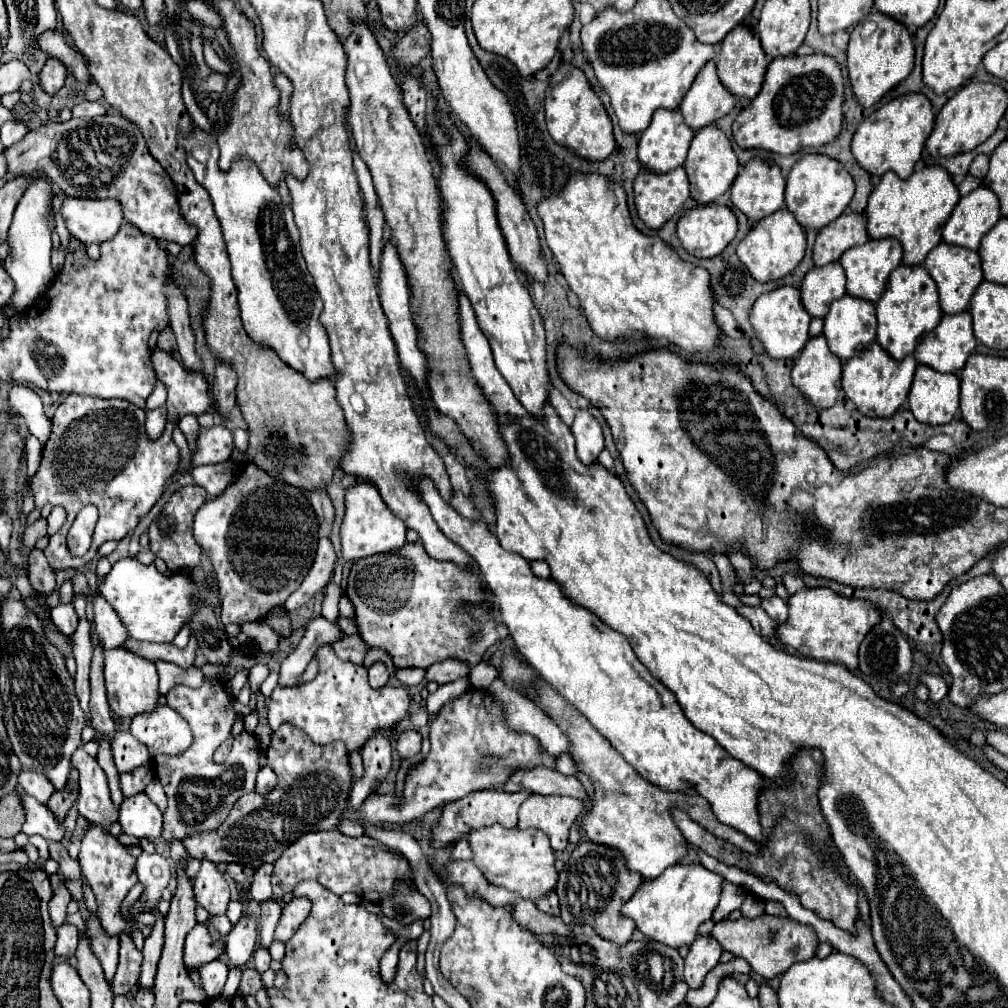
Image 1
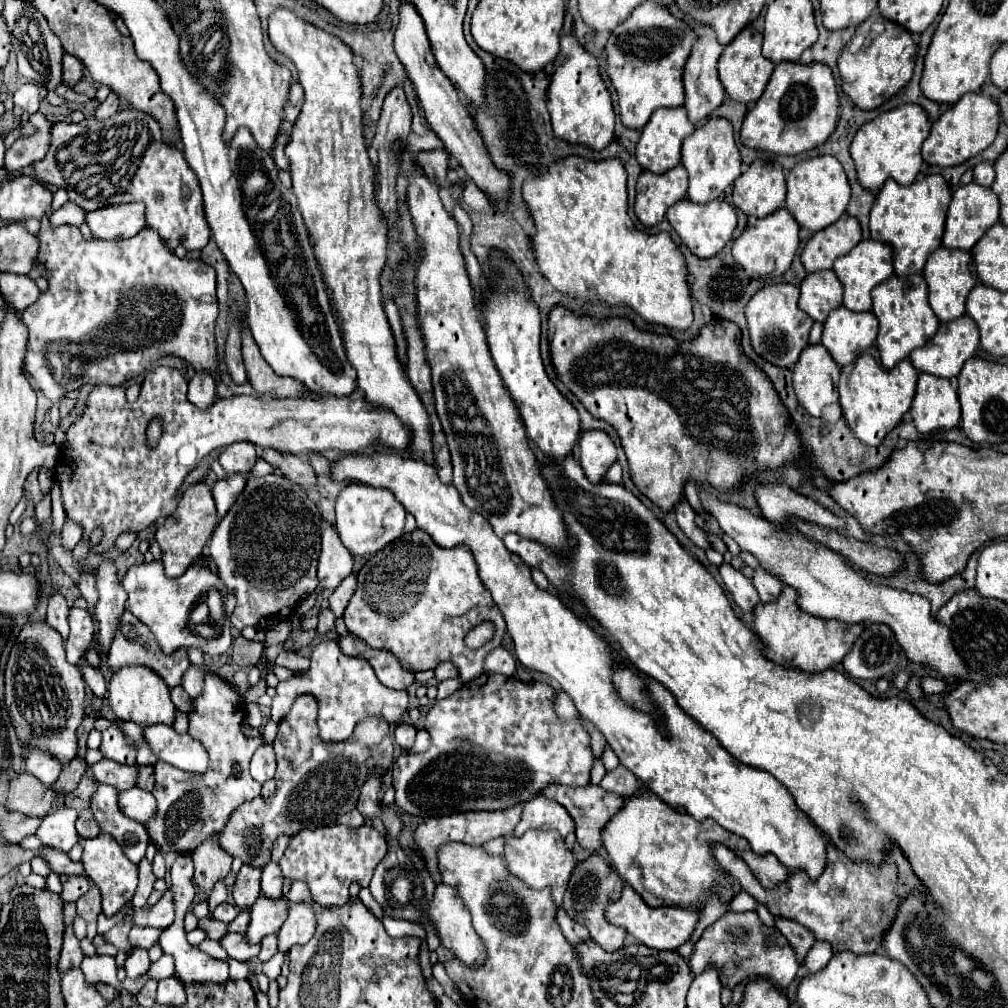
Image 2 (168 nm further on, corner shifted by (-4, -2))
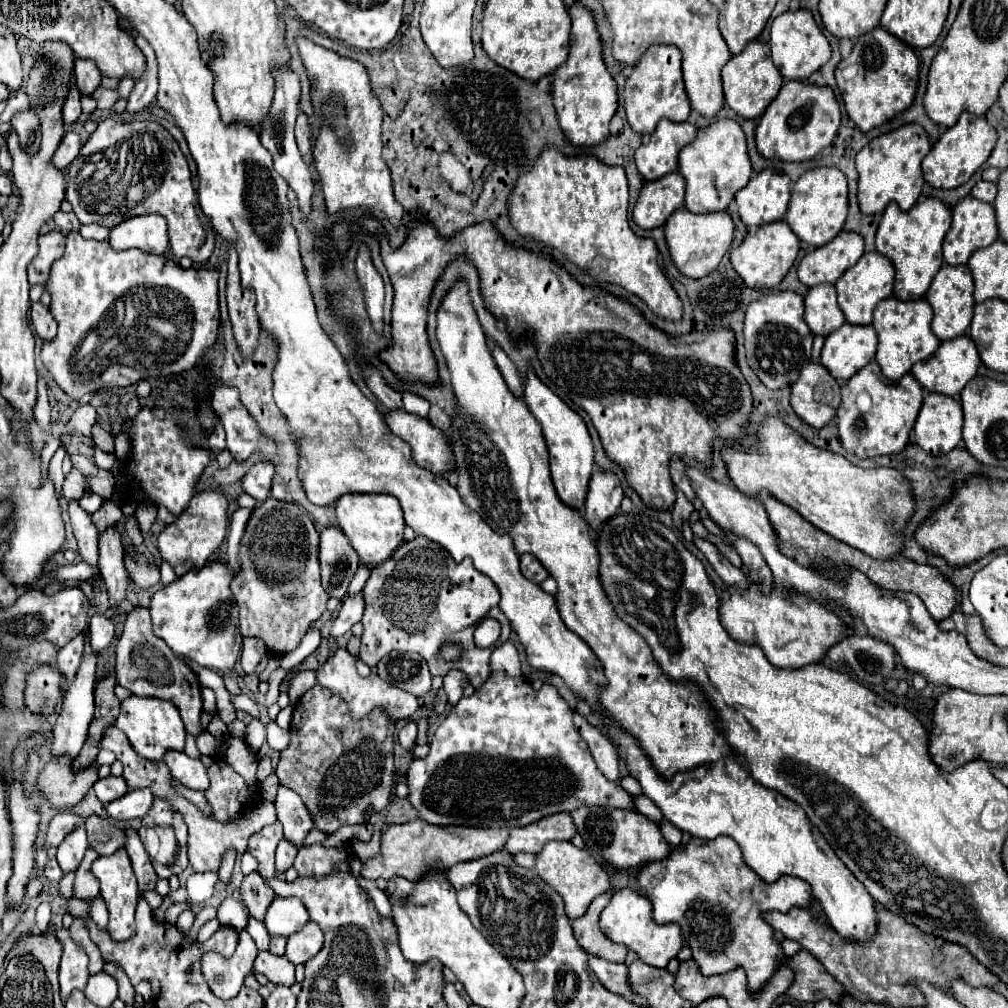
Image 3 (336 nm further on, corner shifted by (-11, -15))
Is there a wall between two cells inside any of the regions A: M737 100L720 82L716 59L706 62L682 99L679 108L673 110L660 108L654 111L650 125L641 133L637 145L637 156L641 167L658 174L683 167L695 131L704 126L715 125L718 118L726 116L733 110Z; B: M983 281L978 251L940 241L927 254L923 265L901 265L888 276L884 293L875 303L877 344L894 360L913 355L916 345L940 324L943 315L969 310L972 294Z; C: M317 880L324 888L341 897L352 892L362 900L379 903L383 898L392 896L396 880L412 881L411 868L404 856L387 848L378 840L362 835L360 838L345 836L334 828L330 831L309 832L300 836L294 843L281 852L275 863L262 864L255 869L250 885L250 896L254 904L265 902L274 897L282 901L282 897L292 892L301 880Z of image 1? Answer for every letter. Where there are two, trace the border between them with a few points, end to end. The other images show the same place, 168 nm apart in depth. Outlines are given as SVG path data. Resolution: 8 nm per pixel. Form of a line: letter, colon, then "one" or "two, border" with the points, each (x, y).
A: two, border (679, 108), (683, 120), (694, 131)
B: two, border (923, 265), (922, 267), (935, 285), (939, 307), (943, 314)
C: two, border (275, 863), (270, 874), (270, 887), (273, 896)

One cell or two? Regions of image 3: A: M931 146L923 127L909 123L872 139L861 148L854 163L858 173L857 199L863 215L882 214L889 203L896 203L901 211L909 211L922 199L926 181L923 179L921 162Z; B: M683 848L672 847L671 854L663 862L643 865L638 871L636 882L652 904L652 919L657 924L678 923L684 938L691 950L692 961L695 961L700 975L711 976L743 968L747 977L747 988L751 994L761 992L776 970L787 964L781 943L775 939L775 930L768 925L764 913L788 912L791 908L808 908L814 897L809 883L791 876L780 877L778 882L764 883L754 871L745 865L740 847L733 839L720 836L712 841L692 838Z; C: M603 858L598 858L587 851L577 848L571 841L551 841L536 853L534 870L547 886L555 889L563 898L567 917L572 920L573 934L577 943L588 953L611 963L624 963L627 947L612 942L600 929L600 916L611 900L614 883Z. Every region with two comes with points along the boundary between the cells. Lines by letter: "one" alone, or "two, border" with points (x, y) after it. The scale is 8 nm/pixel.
A: one
B: one
C: two, border (611, 894), (608, 892), (600, 894), (588, 905), (581, 915), (572, 920)

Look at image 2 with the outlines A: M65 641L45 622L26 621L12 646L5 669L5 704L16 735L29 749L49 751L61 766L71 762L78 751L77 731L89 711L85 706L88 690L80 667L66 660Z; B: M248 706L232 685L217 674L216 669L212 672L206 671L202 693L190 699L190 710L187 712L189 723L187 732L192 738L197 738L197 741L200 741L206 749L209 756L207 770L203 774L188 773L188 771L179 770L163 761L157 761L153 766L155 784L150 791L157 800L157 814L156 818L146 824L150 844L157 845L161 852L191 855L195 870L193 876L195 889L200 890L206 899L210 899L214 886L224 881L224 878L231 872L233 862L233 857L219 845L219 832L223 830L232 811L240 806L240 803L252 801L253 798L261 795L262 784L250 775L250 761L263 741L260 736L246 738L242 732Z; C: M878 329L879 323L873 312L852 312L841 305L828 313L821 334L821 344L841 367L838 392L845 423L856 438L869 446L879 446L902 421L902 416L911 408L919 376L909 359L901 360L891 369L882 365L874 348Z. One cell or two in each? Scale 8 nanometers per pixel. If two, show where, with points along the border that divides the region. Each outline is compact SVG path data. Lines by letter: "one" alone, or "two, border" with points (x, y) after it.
A: one
B: two, border (218, 834), (210, 834), (191, 854)
C: two, border (873, 348), (867, 348), (854, 360), (841, 367)

